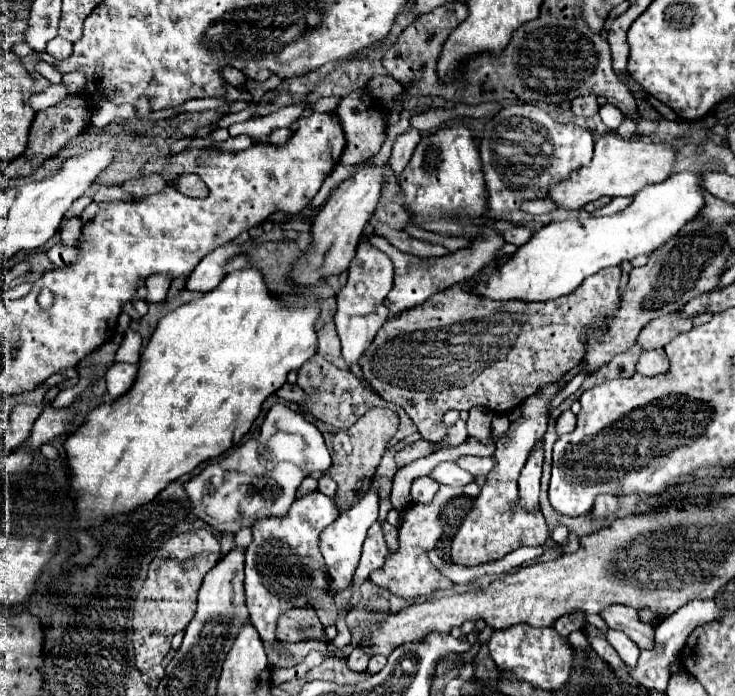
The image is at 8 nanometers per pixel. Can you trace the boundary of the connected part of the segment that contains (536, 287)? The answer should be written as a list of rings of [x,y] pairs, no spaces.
[[[709,166],[695,172],[681,172],[661,184],[647,186],[635,194],[635,200],[623,212],[605,218],[583,216],[549,222],[541,230],[533,232],[531,238],[523,246],[519,246],[505,264],[501,264],[499,268],[493,268],[491,264],[491,272],[487,272],[485,278],[477,278],[477,282],[473,282],[473,294],[501,302],[555,300],[573,292],[587,276],[593,276],[603,268],[619,266],[623,260],[631,260],[639,254],[651,254],[667,240],[675,238],[681,226],[693,220],[703,208],[703,170],[717,168]]]

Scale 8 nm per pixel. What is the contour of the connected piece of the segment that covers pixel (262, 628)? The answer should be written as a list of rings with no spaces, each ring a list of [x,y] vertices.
[[[311,492],[295,500],[289,512],[281,518],[261,518],[253,524],[253,542],[247,548],[245,560],[245,592],[251,624],[257,628],[261,640],[273,648],[279,646],[275,638],[277,618],[293,606],[315,606],[329,586],[323,558],[319,552],[319,534],[339,516],[333,500],[321,492]]]

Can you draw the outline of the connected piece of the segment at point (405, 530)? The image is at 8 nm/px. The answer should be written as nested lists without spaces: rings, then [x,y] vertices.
[[[442,485],[437,492],[431,504],[411,504],[407,506],[407,512],[403,516],[403,524],[399,530],[399,542],[401,548],[395,554],[389,554],[385,564],[377,570],[371,572],[371,582],[377,586],[383,586],[387,590],[391,590],[393,594],[401,596],[401,598],[417,598],[417,596],[429,596],[437,590],[451,590],[453,582],[447,580],[445,576],[441,576],[435,566],[429,562],[427,558],[427,550],[435,548],[437,540],[443,534],[443,524],[439,520],[443,506],[456,496],[461,495],[461,491],[449,485]]]

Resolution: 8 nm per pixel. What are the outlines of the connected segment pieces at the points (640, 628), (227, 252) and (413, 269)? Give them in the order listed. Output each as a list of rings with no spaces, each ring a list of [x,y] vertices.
[[[615,604],[601,610],[601,618],[607,622],[609,628],[625,632],[641,650],[651,650],[655,646],[655,626],[643,622],[637,610]]]
[[[223,244],[217,250],[213,250],[209,256],[205,256],[205,260],[189,274],[185,288],[191,292],[211,292],[219,286],[219,282],[223,280],[223,270],[227,264],[229,256],[239,254],[239,246],[237,244]]]
[[[485,228],[487,232],[487,238],[481,238],[481,240],[475,240],[473,248],[469,250],[459,250],[459,252],[453,252],[453,254],[447,254],[443,258],[417,258],[413,254],[405,254],[401,250],[397,250],[395,246],[391,246],[385,238],[379,238],[379,236],[369,236],[369,242],[373,246],[377,246],[379,250],[383,250],[385,254],[389,254],[393,266],[395,266],[395,284],[393,284],[393,290],[389,292],[387,300],[385,300],[385,306],[389,308],[389,312],[395,316],[403,310],[409,310],[421,302],[425,302],[427,298],[431,298],[433,294],[441,292],[441,290],[447,290],[449,286],[453,284],[459,284],[459,282],[465,282],[469,278],[473,278],[481,268],[489,266],[493,260],[495,260],[495,254],[497,250],[505,244],[503,238],[493,230],[493,228]]]

